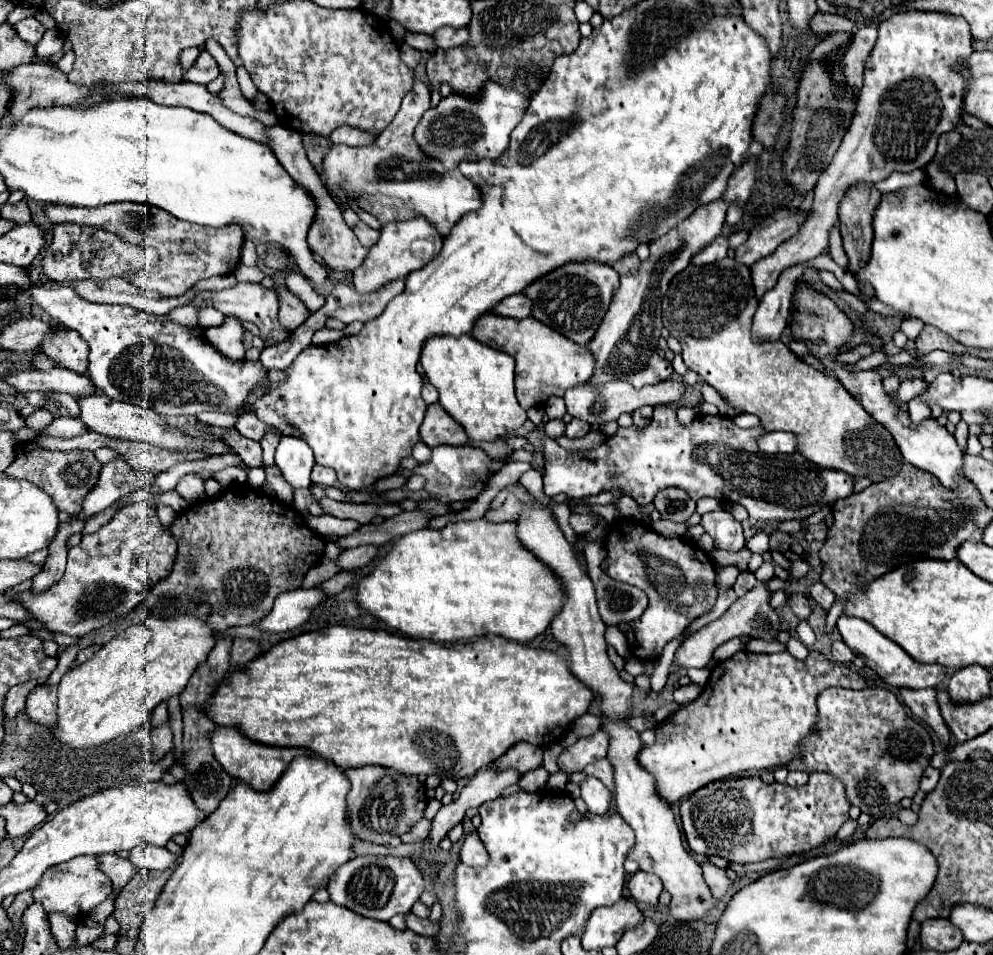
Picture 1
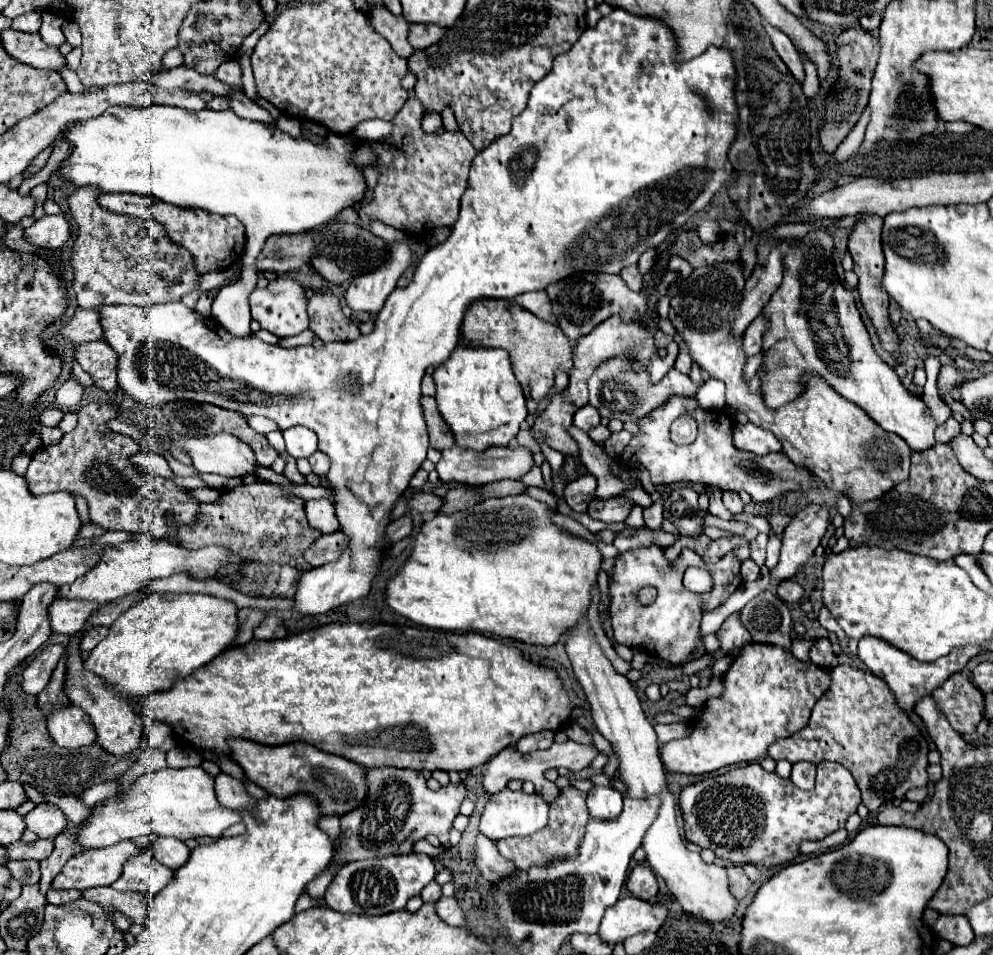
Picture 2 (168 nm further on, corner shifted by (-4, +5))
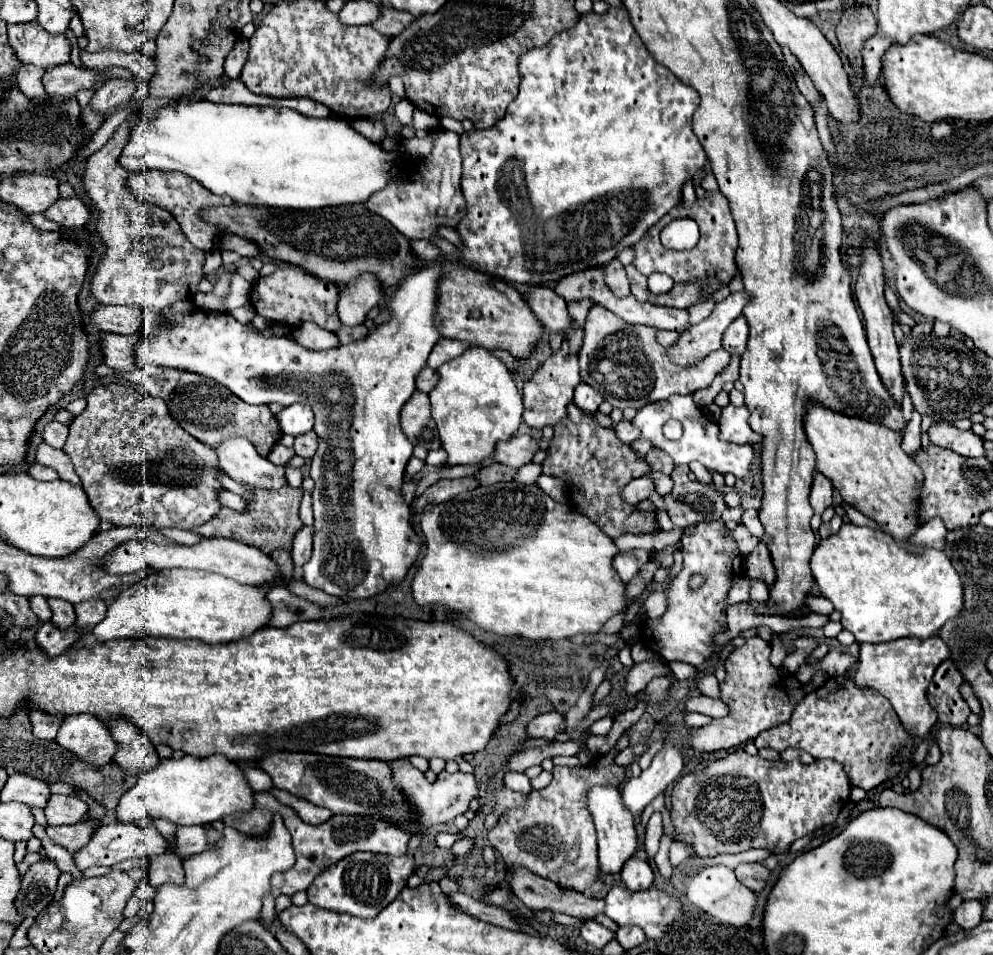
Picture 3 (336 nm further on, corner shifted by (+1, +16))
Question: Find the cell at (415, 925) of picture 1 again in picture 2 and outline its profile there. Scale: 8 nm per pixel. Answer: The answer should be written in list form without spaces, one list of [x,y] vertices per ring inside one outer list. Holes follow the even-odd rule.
[[[440,897],[440,901],[436,903],[436,913],[448,925],[454,925],[454,927],[464,927],[466,925],[462,909],[458,907],[454,897]]]

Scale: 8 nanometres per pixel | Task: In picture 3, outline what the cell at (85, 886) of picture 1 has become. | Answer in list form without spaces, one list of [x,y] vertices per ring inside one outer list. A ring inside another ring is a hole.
[[[117,822],[117,824],[103,824],[95,830],[91,842],[79,850],[73,860],[75,860],[75,866],[79,870],[85,870],[85,868],[91,868],[91,866],[113,866],[113,864],[119,864],[123,860],[129,860],[129,858],[145,858],[145,856],[157,856],[157,854],[163,854],[167,850],[167,840],[157,832],[155,826],[149,826],[149,828],[141,828],[139,824],[131,822],[131,824],[123,824],[123,822]]]

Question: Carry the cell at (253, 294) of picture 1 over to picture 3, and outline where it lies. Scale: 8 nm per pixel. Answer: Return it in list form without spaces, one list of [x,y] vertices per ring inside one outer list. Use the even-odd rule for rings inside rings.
[[[279,266],[277,272],[271,276],[263,276],[253,284],[251,292],[251,304],[259,316],[263,316],[267,322],[277,322],[285,326],[297,326],[301,322],[307,322],[311,316],[315,316],[315,324],[329,330],[339,332],[341,322],[337,318],[337,296],[341,288],[333,282],[315,278],[301,268],[293,266]]]

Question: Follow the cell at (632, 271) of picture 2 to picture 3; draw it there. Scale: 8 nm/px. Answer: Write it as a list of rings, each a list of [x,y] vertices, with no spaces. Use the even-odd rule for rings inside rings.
[[[617,258],[611,260],[603,268],[603,278],[605,278],[605,284],[611,288],[611,292],[615,292],[615,296],[629,296],[631,294],[627,274],[625,274],[625,270]]]

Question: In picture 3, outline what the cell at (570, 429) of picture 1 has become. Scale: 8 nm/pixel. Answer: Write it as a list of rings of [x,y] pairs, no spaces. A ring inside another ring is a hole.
[[[579,382],[579,384],[575,386],[575,404],[577,404],[583,412],[595,414],[601,402],[603,402],[603,396],[599,396],[599,392],[595,392],[595,388],[591,388],[589,384]]]

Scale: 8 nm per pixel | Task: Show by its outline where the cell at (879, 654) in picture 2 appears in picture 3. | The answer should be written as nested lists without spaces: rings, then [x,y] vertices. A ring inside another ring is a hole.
[[[929,636],[927,640],[899,638],[883,644],[861,644],[855,684],[857,688],[871,688],[883,694],[893,704],[903,728],[911,736],[927,738],[937,726],[937,712],[927,700],[927,686],[937,666],[947,658],[949,648],[939,636]]]

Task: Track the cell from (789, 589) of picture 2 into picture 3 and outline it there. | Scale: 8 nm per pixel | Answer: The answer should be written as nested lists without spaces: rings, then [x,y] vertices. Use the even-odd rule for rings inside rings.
[[[759,544],[751,554],[745,556],[745,576],[763,580],[767,586],[773,584],[775,568],[773,568],[773,562],[771,562],[767,546]]]

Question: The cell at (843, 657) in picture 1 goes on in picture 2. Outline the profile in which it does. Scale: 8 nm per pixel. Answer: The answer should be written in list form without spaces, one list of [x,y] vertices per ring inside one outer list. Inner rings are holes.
[[[816,639],[816,643],[810,649],[810,659],[826,669],[834,669],[838,665],[838,659],[832,651],[832,643],[828,639]]]

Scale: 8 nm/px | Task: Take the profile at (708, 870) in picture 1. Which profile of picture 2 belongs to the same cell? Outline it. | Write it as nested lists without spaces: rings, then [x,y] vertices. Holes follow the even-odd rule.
[[[728,865],[726,871],[728,871],[728,883],[730,883],[730,889],[732,889],[732,895],[734,895],[736,899],[744,899],[744,895],[746,895],[748,889],[752,887],[752,881],[744,875],[742,867]]]

